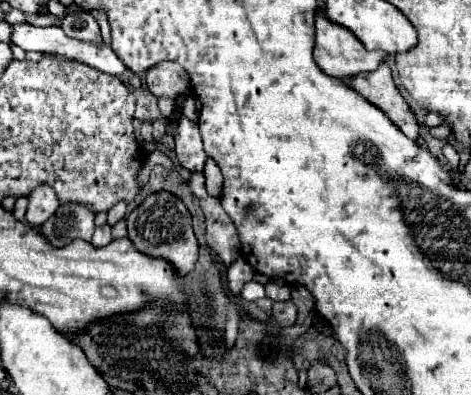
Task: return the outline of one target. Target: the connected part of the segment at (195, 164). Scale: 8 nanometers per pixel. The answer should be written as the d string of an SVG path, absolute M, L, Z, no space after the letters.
M184 114L178 118L178 130L174 134L176 138L176 158L182 168L188 172L202 172L206 164L206 152L202 148L202 138L198 124L188 120Z

